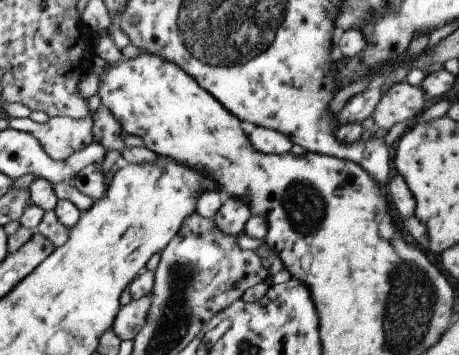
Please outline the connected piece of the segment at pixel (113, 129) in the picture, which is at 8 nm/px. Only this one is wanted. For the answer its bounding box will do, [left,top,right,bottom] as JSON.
[92,106,124,152]

